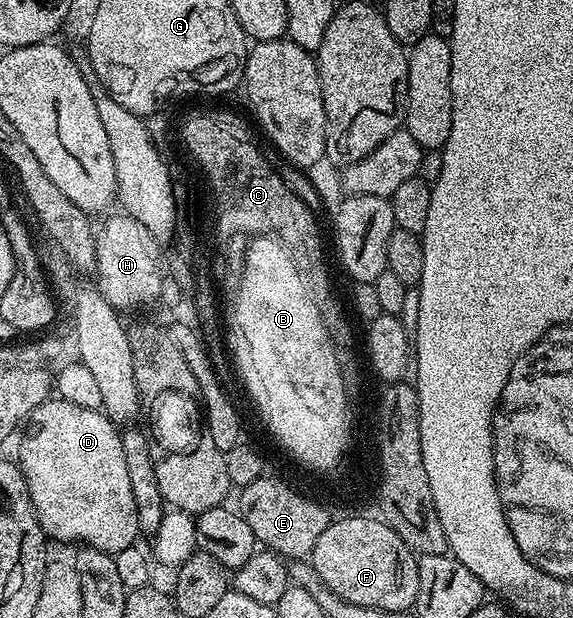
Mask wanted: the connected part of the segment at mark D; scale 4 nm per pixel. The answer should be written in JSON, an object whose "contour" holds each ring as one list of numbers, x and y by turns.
{"contour":[[50,397,31,414,33,432,21,443,19,466,39,525,50,540,62,539,72,545,88,545,114,556,119,549,138,542,141,526,135,507,131,477,127,477,127,457,123,457,121,431,112,419,101,411,79,409,66,399]]}

